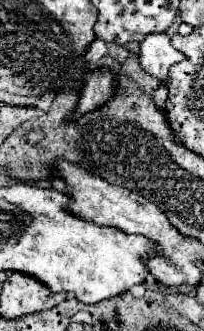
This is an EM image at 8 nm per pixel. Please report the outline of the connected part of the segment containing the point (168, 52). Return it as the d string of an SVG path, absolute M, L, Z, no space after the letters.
M148 34L140 44L140 66L152 78L158 78L160 84L168 82L168 70L172 64L184 60L184 54L172 48L166 34Z

